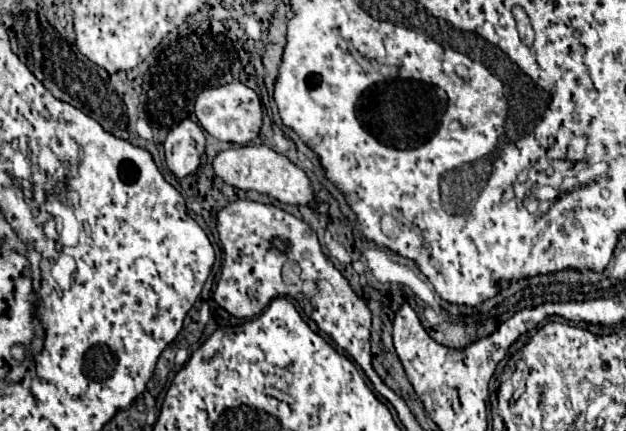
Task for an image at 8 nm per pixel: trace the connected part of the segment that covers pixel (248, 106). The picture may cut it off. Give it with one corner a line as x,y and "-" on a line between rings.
229,83
215,89
205,89
195,101
195,115
199,125
219,141
245,145
253,141
263,125
263,107
259,95
243,83

